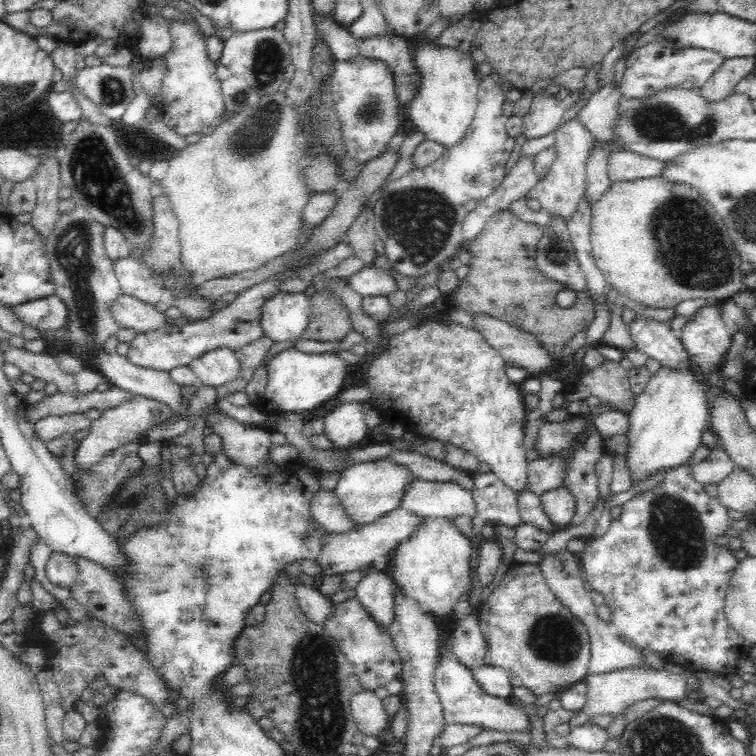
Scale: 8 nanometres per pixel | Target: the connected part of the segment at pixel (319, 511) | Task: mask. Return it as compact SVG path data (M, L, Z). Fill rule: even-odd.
M318 490L310 499L311 518L329 533L343 533L356 528L333 491Z

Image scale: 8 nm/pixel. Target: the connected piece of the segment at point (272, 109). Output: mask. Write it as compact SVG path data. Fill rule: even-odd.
M263 92L261 99L254 107L242 110L242 112L228 114L227 119L221 121L213 132L202 135L200 140L195 144L188 144L184 147L183 151L174 151L174 154L170 154L166 158L168 168L164 176L159 180L157 192L167 196L170 207L172 207L172 211L174 211L174 215L178 219L181 263L189 274L191 274L191 278L196 285L204 284L204 282L215 278L227 277L232 273L259 269L266 265L268 261L279 257L298 244L299 235L302 232L304 206L306 206L311 194L303 185L303 180L301 180L299 160L302 151L298 144L299 139L295 122L295 110L286 102L285 93Z

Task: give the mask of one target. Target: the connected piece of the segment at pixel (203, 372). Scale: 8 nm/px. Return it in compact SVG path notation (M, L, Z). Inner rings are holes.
M218 347L194 357L189 364L198 380L206 386L225 385L239 376L239 362L230 347Z

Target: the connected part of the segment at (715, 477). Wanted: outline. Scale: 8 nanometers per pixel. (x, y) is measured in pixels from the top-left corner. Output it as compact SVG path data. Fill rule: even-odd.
M721 448L711 450L705 460L689 464L694 481L702 485L718 485L734 472L735 462Z

